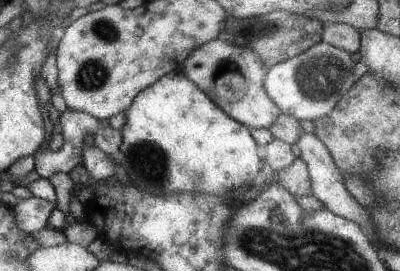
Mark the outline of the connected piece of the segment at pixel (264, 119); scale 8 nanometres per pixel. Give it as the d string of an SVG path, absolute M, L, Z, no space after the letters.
M215 40L196 47L181 63L179 71L184 73L196 87L200 87L212 101L248 129L269 129L282 113L280 107L270 99L264 87L264 80L269 68L262 63L258 53L242 49L230 41Z

